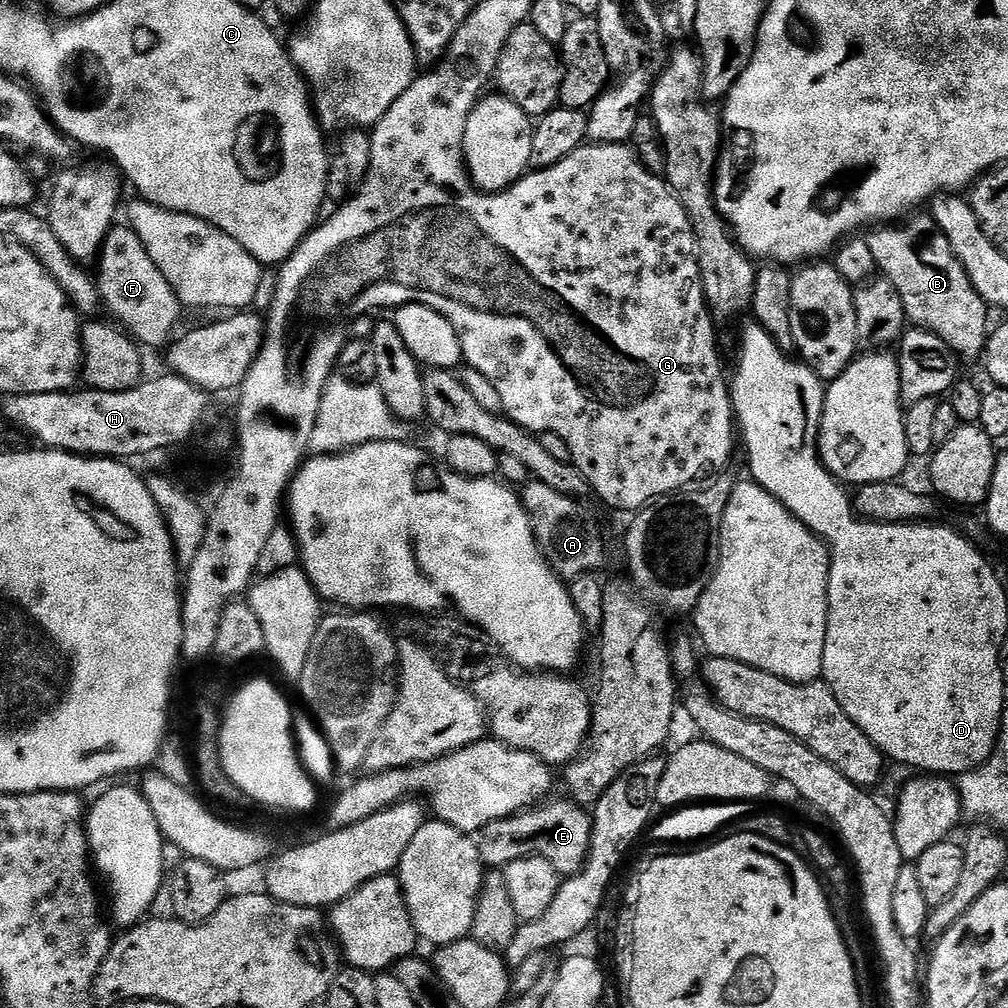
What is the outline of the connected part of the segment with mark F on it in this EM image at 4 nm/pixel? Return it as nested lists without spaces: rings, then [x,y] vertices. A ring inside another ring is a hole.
[[[113,226],[100,248],[99,264],[100,269],[94,272],[96,291],[103,307],[105,304],[116,315],[115,323],[127,332],[137,345],[145,349],[163,349],[173,339],[172,331],[180,320],[182,305],[170,282],[162,278],[162,270],[154,266],[154,258],[146,254],[142,238],[138,238],[138,234],[134,234],[130,227]]]

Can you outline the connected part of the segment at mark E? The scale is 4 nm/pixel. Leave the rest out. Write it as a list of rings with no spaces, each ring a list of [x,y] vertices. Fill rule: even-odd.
[[[563,798],[564,800],[552,800],[549,799],[547,802],[541,802],[531,810],[525,810],[522,812],[515,812],[513,816],[507,816],[501,820],[492,820],[485,826],[478,834],[478,847],[480,849],[480,862],[484,865],[485,869],[488,870],[502,870],[510,862],[515,860],[521,860],[527,856],[541,856],[546,858],[546,862],[550,862],[550,866],[554,866],[554,870],[559,872],[561,877],[567,878],[574,872],[579,872],[584,867],[584,860],[588,857],[588,846],[590,844],[590,838],[592,837],[592,817],[581,805],[573,802],[571,799]]]

